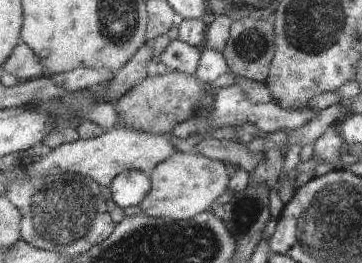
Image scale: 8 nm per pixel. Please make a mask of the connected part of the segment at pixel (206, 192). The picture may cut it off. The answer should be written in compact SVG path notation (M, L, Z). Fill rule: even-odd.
M198 152L176 153L151 172L152 192L139 208L144 214L162 220L192 220L199 214L210 211L213 202L229 188L231 170L227 164L206 158Z

